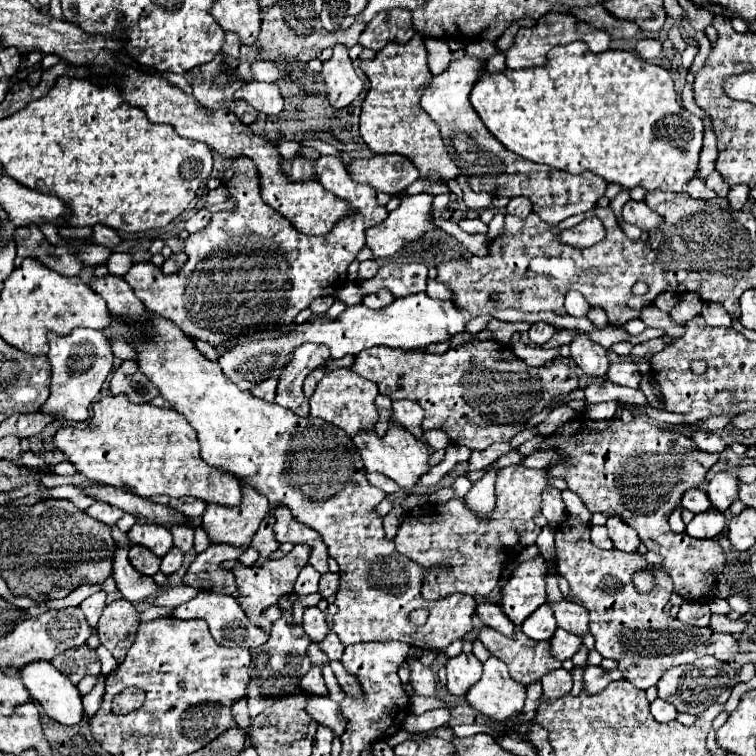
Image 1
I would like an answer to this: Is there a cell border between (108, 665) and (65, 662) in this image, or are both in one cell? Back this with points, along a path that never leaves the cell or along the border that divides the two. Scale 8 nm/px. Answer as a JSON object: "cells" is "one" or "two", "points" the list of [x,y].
{"cells":"two","points":[[96,649],[98,658],[101,662],[101,673]]}

